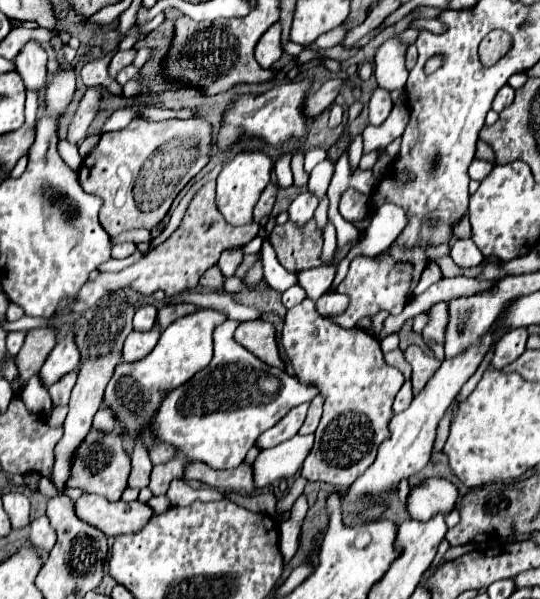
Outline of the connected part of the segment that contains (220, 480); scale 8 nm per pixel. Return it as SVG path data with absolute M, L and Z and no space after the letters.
M195 461L195 465L187 465L187 473L183 475L187 481L199 479L219 491L235 491L235 493L253 493L255 481L253 481L253 467L249 463L241 463L235 469L211 469L209 465L203 465Z

